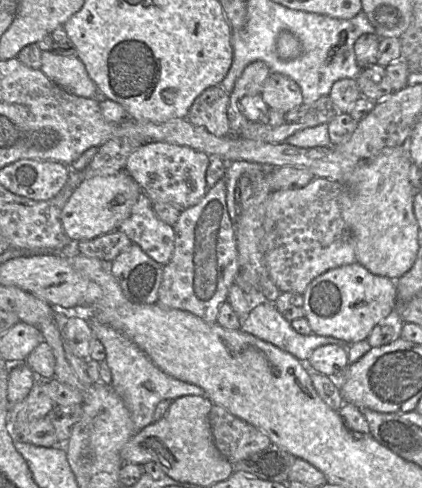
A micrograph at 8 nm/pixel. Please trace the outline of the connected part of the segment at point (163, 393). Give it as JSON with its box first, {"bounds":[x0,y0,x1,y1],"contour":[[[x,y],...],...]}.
{"bounds":[87,317,207,433],"contour":[[[91,317],[87,320],[94,336],[102,342],[106,350],[105,362],[111,374],[111,386],[122,398],[130,412],[135,426],[135,433],[153,423],[153,414],[158,403],[163,400],[175,400],[182,396],[192,395],[207,397],[199,386],[176,379],[158,368],[152,360],[126,335],[113,327],[98,322]]]}

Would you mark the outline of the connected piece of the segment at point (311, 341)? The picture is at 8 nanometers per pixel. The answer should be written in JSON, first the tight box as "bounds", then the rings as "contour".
{"bounds":[240,302,354,364],"contour":[[[270,302],[254,303],[249,314],[242,319],[240,329],[292,354],[306,364],[319,346],[337,344],[348,350],[354,344],[331,336],[302,335],[293,329],[290,321]]]}

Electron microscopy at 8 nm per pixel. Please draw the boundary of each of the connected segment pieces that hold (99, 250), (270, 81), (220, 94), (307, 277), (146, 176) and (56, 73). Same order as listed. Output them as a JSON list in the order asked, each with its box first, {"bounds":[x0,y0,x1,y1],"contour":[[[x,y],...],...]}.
[{"bounds":[77,230,132,262],"contour":[[[115,230],[91,240],[78,242],[77,251],[89,258],[98,258],[111,262],[131,244],[132,241],[125,233]]]},{"bounds":[260,73,303,114],"contour":[[[281,73],[269,74],[260,95],[269,109],[278,110],[284,114],[303,104],[300,86]]]},{"bounds":[187,84,230,137],"contour":[[[220,84],[209,87],[194,100],[187,119],[217,137],[227,136],[230,134],[228,105],[229,95]]]},{"bounds":[262,177,357,294],"contour":[[[314,177],[304,187],[273,191],[267,201],[263,222],[262,251],[268,274],[281,292],[303,294],[308,284],[328,270],[357,262],[352,233],[341,212],[340,196],[345,184]]]},{"bounds":[125,142,209,209],"contour":[[[151,142],[136,148],[127,158],[125,171],[154,202],[171,203],[185,209],[196,205],[206,194],[209,156],[188,146]]]},{"bounds":[40,51,101,100],"contour":[[[42,51],[41,63],[40,70],[66,92],[79,97],[101,100],[96,84],[76,55],[64,56],[53,51]]]}]

